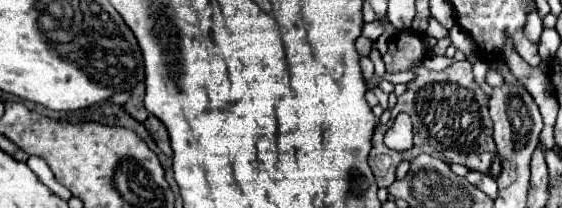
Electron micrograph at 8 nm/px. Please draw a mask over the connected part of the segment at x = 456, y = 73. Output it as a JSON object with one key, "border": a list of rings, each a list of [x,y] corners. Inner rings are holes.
{"border":[[[458,61],[446,71],[428,71],[424,65],[412,69],[416,79],[408,83],[408,91],[398,97],[396,107],[390,109],[392,119],[400,111],[406,111],[412,117],[414,125],[414,149],[410,151],[390,151],[384,145],[384,133],[388,125],[380,125],[374,131],[374,147],[370,151],[370,167],[374,171],[378,187],[390,187],[396,181],[396,167],[402,159],[412,161],[420,153],[434,155],[444,163],[460,163],[470,171],[488,173],[490,177],[498,179],[502,171],[502,161],[498,157],[496,143],[492,139],[492,119],[488,115],[488,99],[484,91],[478,87],[472,75],[472,65],[468,61]]]}

